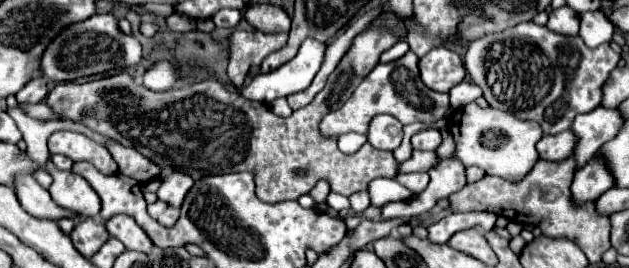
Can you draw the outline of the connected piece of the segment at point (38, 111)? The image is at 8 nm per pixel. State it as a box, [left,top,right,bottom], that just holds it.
[20,103,60,119]

